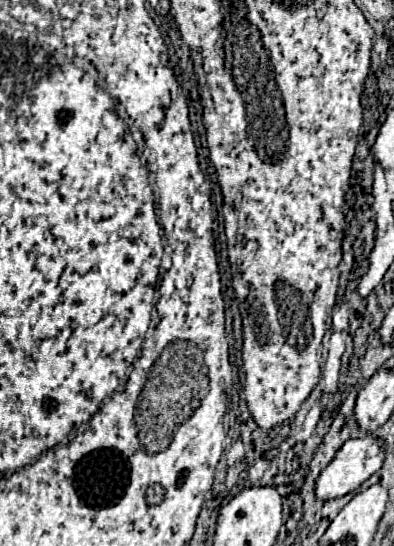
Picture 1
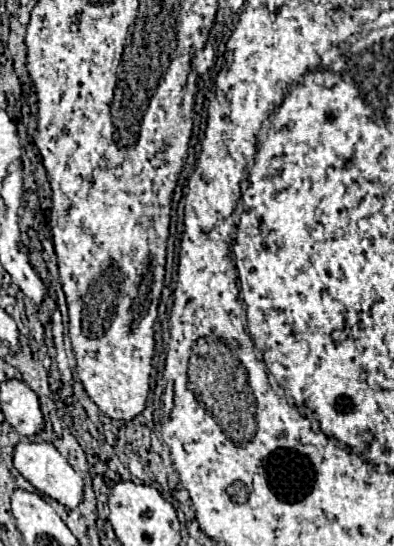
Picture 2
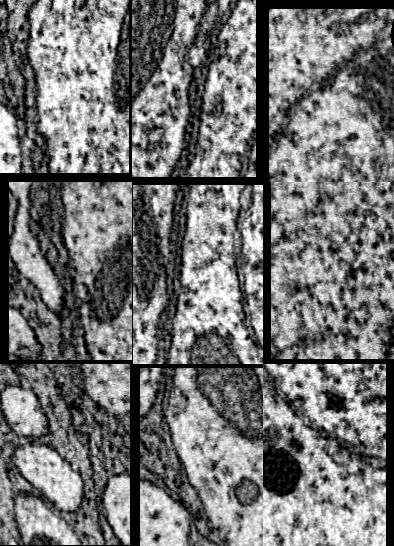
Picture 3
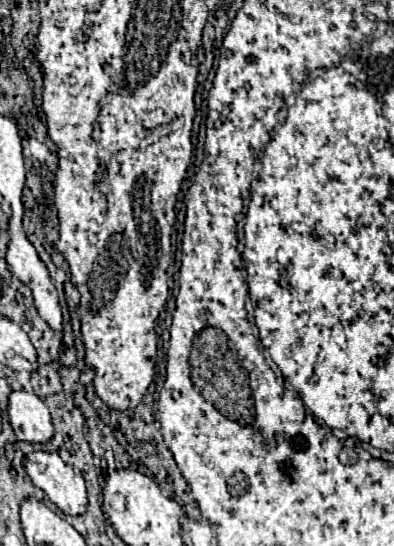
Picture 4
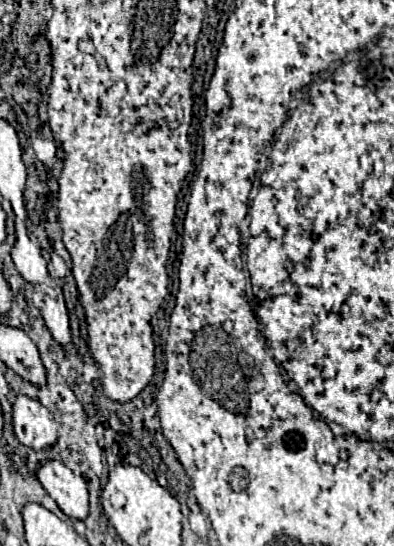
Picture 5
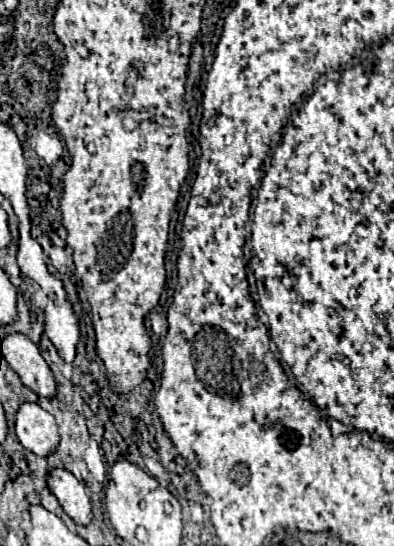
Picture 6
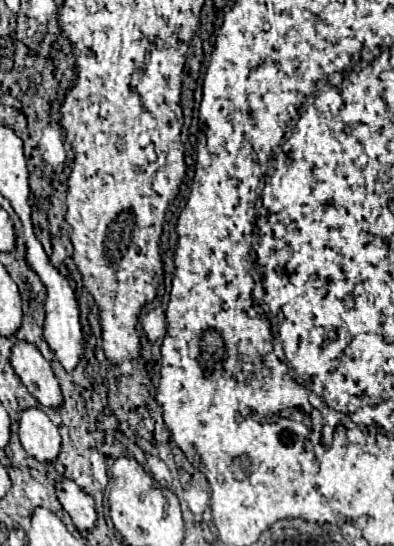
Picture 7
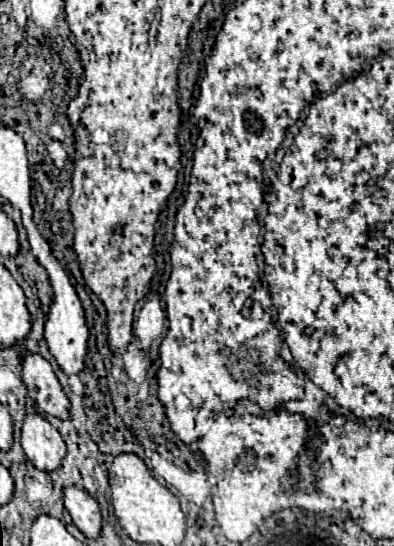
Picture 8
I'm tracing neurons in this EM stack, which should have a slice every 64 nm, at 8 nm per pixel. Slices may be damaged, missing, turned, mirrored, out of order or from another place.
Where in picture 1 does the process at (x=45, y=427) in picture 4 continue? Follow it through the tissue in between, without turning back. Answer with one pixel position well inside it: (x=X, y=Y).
(x=372, y=407)

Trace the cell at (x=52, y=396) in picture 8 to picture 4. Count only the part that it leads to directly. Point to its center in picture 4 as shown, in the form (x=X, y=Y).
(x=9, y=344)

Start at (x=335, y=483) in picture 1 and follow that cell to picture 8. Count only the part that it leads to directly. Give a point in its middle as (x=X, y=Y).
(x=86, y=513)

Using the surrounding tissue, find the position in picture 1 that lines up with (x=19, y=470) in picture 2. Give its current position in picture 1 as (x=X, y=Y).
(x=374, y=470)

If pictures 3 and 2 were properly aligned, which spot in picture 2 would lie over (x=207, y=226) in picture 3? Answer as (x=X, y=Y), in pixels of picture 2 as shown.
(x=206, y=223)

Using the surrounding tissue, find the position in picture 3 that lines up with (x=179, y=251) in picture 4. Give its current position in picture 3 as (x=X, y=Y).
(x=180, y=254)

